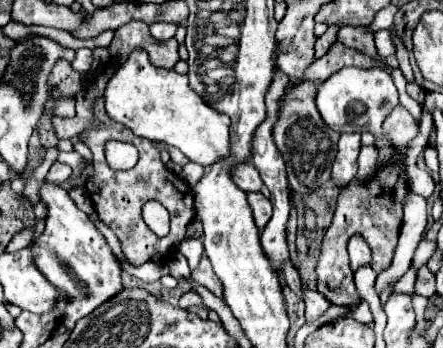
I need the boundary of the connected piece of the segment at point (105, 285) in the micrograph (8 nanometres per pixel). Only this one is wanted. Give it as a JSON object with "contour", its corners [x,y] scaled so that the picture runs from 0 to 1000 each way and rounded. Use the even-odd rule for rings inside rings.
{"contour":[[[99,517],[86,546],[86,569],[90,580],[104,586],[108,615],[99,632],[104,638],[99,667],[68,701],[68,724],[72,724],[81,770],[131,833],[144,833],[153,839],[153,851],[163,851],[144,897],[144,937],[149,937],[149,954],[158,954],[176,914],[199,908],[199,897],[208,897],[235,862],[253,856],[262,839],[275,833],[271,770],[235,678],[217,661],[199,615],[190,615],[172,592],[172,580],[158,569],[158,557],[135,529]]]}

